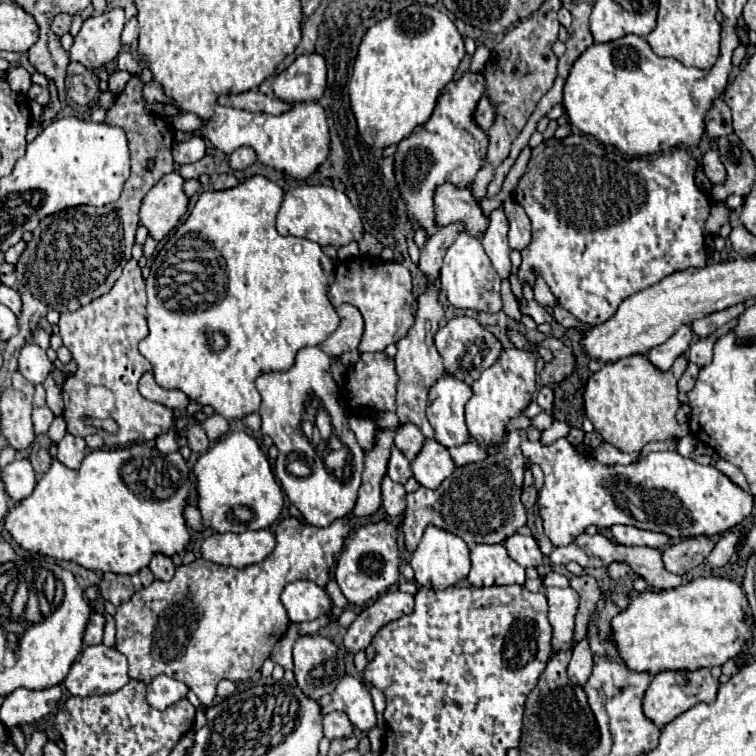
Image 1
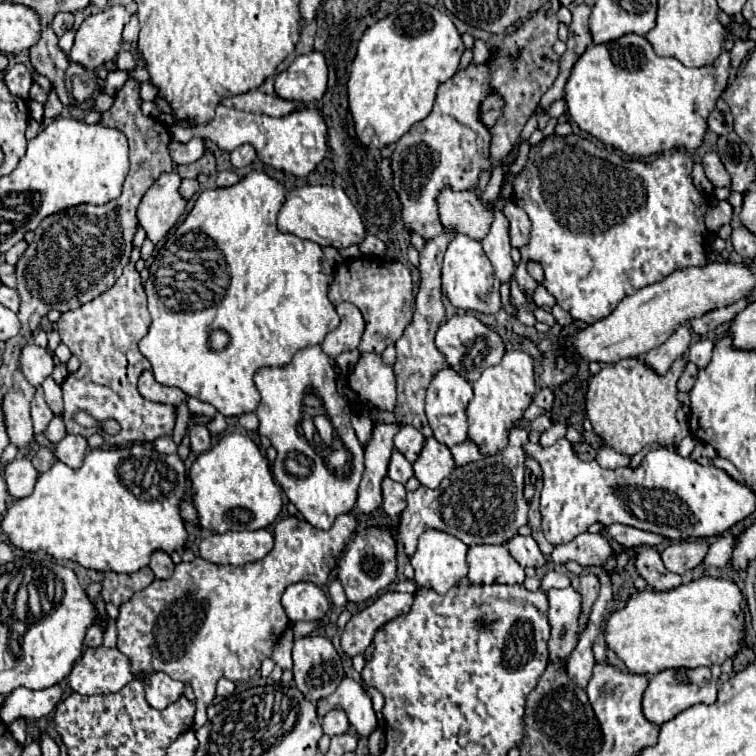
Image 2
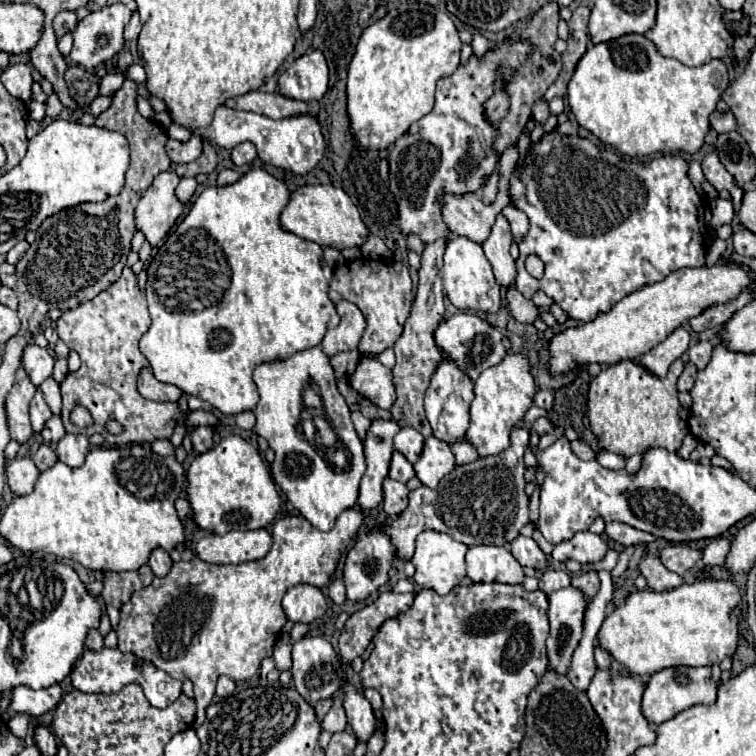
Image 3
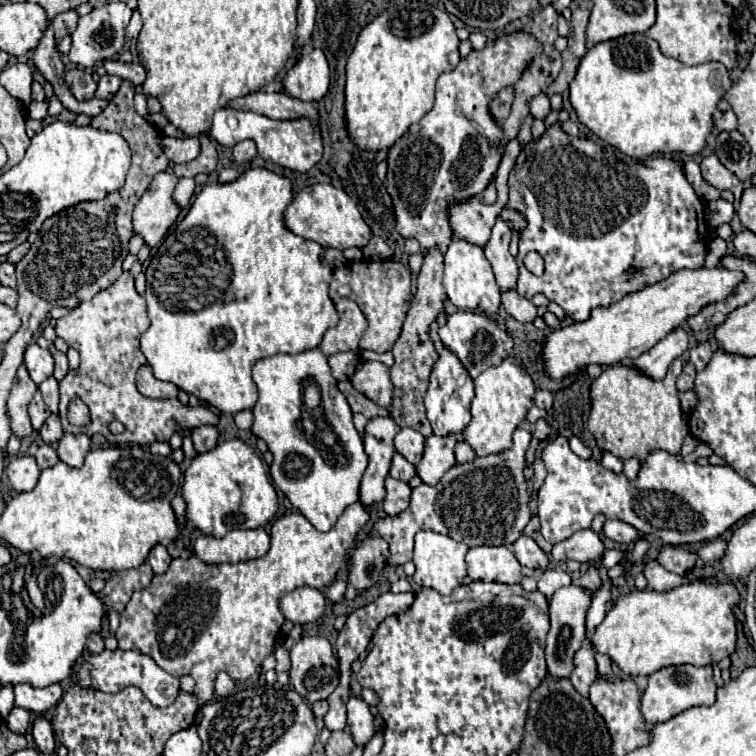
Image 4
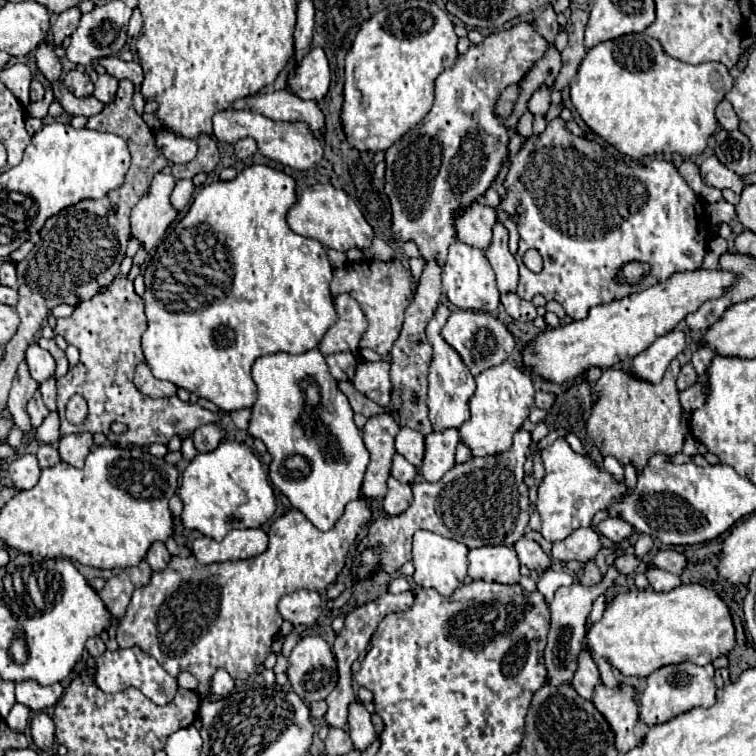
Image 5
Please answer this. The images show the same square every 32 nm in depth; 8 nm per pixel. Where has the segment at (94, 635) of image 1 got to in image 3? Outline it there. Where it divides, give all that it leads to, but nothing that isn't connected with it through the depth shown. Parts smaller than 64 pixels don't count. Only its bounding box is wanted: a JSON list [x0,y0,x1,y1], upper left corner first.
[86,630,104,652]

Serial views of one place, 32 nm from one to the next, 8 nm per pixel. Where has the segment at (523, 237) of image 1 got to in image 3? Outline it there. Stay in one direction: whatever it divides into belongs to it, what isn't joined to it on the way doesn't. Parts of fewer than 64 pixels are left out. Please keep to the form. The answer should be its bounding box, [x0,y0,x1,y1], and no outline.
[502,206,528,242]

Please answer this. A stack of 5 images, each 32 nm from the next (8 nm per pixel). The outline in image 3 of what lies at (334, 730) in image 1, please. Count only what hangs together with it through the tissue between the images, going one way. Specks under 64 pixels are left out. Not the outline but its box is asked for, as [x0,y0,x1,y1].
[322,688,348,734]

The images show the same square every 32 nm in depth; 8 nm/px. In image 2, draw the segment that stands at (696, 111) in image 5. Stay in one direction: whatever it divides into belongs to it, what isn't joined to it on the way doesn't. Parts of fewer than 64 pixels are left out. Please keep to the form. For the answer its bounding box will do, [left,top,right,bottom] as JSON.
[566,34,734,158]

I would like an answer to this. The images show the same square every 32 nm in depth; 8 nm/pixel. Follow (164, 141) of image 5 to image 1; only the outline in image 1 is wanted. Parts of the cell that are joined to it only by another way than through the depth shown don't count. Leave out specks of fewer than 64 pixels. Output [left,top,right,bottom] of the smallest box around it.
[172,136,206,164]

